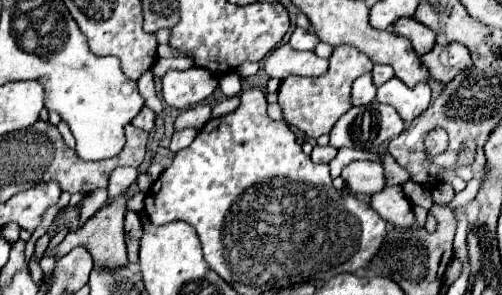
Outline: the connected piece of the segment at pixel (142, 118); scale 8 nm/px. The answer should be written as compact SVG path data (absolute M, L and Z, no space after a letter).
M144 106L144 108L140 110L140 114L132 120L132 124L134 124L136 128L142 128L142 130L150 132L150 130L154 128L154 116L156 116L156 114L154 114L150 108Z

